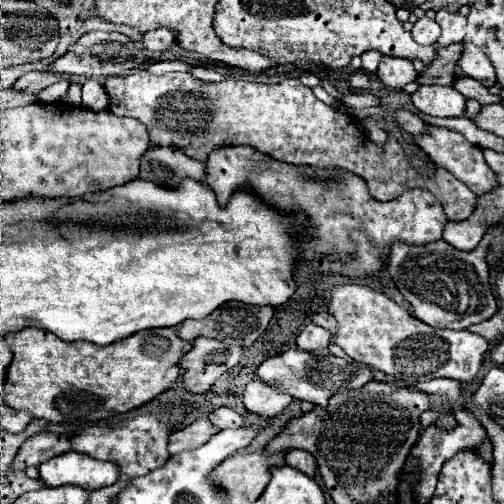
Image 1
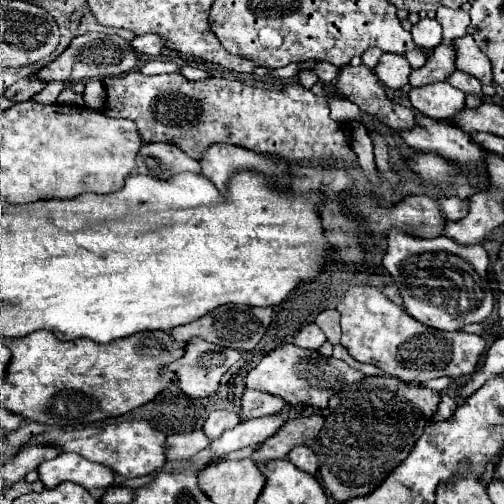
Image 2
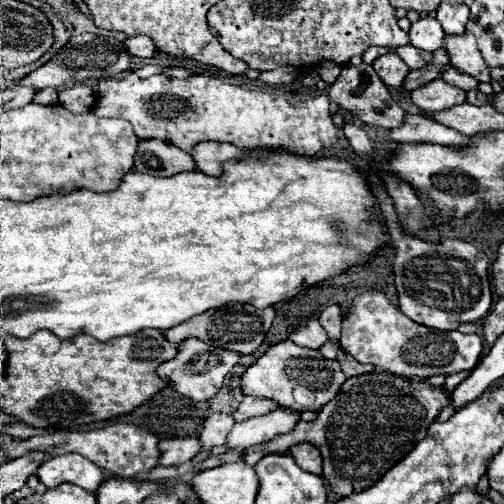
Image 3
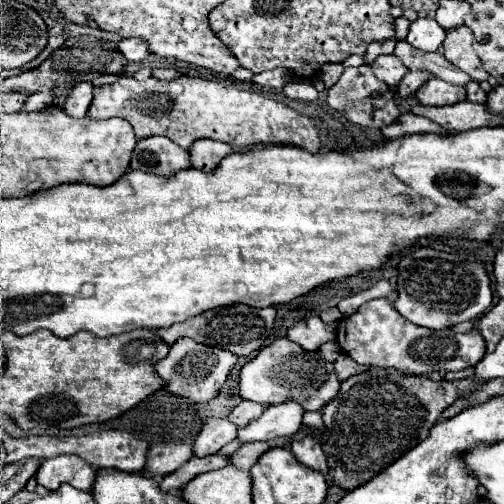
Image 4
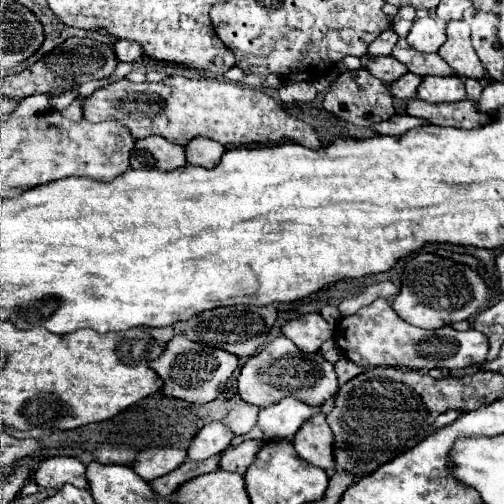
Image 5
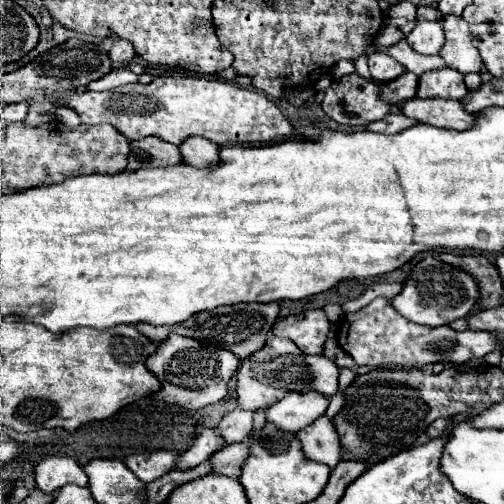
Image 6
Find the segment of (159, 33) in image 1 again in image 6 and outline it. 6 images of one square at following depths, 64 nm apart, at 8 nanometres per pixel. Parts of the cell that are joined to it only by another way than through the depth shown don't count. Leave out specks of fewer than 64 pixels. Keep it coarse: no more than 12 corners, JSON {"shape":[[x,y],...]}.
{"shape":[[116,40],[108,52],[114,66],[128,64],[136,50],[128,40]]}

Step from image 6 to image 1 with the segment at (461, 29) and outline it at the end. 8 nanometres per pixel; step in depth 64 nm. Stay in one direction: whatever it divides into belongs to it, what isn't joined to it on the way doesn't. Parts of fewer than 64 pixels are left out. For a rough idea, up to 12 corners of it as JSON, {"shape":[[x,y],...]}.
{"shape":[[472,42],[458,68],[486,88],[496,84],[492,62]]}

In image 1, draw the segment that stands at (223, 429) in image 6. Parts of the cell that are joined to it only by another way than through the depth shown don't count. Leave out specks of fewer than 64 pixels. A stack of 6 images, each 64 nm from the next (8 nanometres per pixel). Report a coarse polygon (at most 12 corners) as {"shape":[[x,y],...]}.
{"shape":[[252,380],[244,392],[248,412],[272,418],[292,398],[274,384]]}

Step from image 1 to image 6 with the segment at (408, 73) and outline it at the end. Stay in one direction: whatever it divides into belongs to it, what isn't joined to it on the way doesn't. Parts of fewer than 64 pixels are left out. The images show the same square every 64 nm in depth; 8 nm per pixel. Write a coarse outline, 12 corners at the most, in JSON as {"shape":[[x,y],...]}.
{"shape":[[384,52],[370,54],[368,66],[376,82],[390,82],[406,72]]}

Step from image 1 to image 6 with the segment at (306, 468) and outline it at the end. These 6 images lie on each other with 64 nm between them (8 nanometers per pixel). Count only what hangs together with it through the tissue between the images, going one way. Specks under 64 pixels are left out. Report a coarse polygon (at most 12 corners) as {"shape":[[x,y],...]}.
{"shape":[[328,416],[296,438],[308,460],[330,470],[340,462],[340,438]]}

